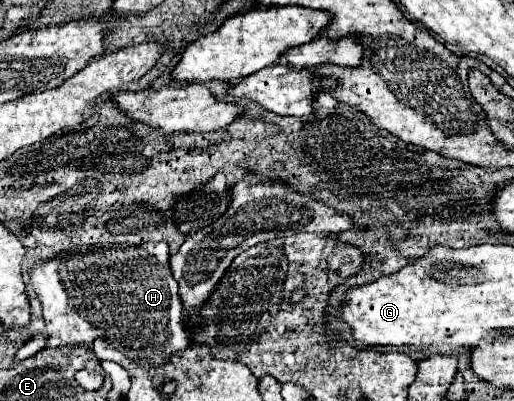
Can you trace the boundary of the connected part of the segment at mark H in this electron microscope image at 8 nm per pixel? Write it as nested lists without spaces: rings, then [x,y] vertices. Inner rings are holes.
[[[145,242],[137,246],[79,246],[55,256],[51,262],[33,266],[31,282],[41,302],[49,336],[59,338],[61,346],[89,346],[95,338],[105,338],[131,360],[139,360],[145,368],[161,366],[171,354],[187,350],[191,338],[183,326],[183,304],[177,294],[177,280],[173,278],[169,258],[167,242]]]

